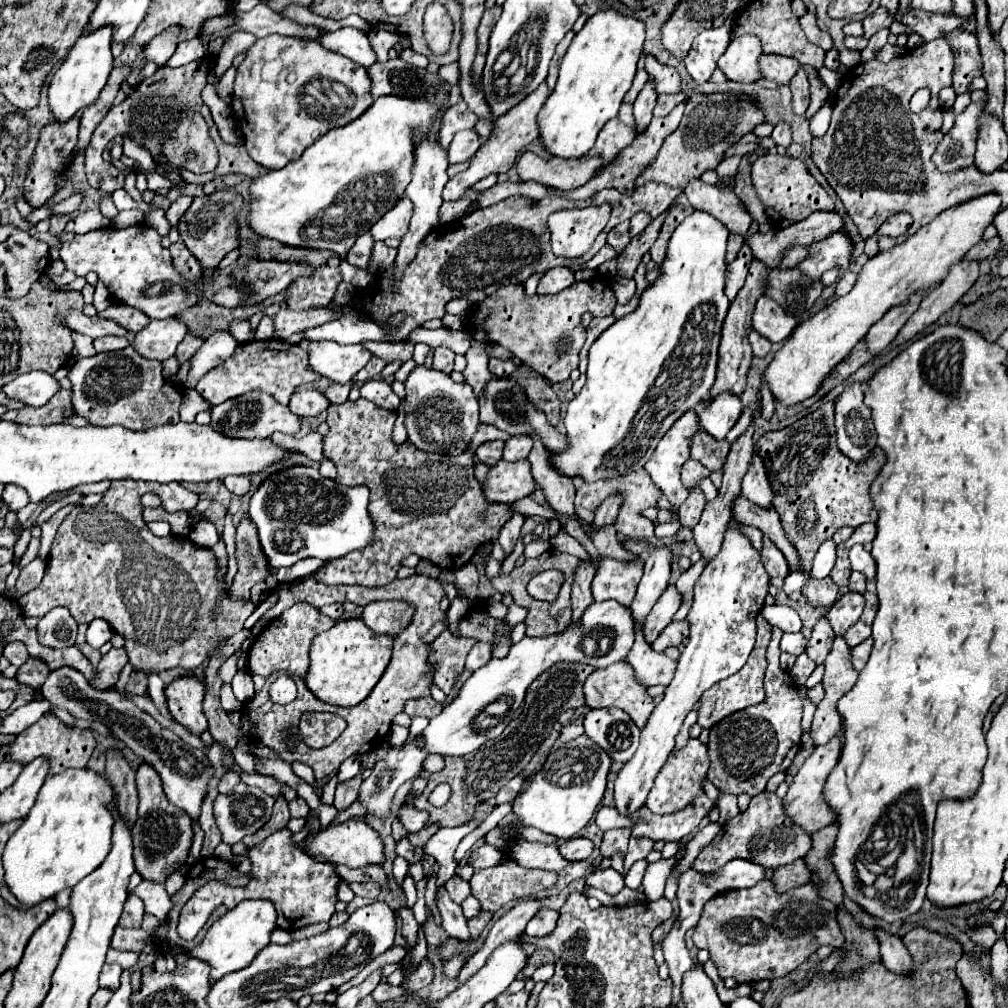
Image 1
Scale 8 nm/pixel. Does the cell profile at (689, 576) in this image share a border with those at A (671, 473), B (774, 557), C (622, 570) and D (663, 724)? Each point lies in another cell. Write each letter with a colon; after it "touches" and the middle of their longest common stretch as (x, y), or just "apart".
A: apart
B: apart
C: apart
D: touches (693, 590)

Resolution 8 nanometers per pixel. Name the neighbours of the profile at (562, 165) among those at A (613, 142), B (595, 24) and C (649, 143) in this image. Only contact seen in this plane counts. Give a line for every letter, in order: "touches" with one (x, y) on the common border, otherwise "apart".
A: touches (598, 155)
B: touches (567, 158)
C: touches (586, 183)

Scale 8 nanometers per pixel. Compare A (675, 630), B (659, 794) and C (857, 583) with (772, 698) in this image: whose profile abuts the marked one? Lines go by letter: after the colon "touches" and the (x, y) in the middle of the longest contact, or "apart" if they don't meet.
A: apart
B: touches (708, 761)
C: apart

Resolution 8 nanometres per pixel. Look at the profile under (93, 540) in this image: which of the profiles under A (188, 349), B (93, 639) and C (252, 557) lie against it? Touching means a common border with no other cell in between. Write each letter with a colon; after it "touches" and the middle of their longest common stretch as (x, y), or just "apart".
A: apart
B: touches (104, 622)
C: touches (235, 600)

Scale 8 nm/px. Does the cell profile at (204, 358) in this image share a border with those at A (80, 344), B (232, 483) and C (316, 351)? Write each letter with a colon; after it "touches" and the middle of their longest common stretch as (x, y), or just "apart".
A: apart
B: apart
C: apart

